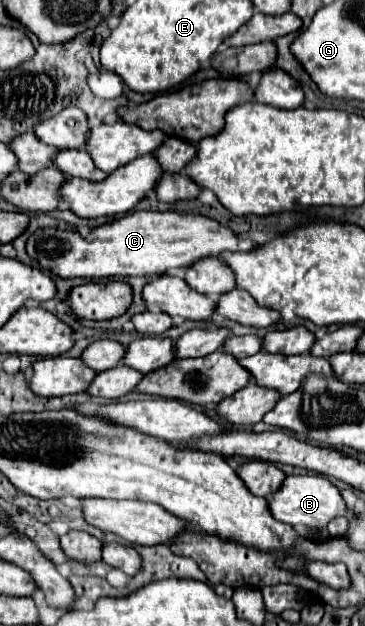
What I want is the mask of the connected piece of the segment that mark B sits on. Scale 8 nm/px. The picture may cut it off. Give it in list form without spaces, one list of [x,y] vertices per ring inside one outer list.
[[[288,476],[282,488],[272,494],[268,504],[274,518],[294,526],[298,532],[304,532],[306,528],[326,528],[332,518],[348,514],[348,506],[340,490],[324,476]]]

